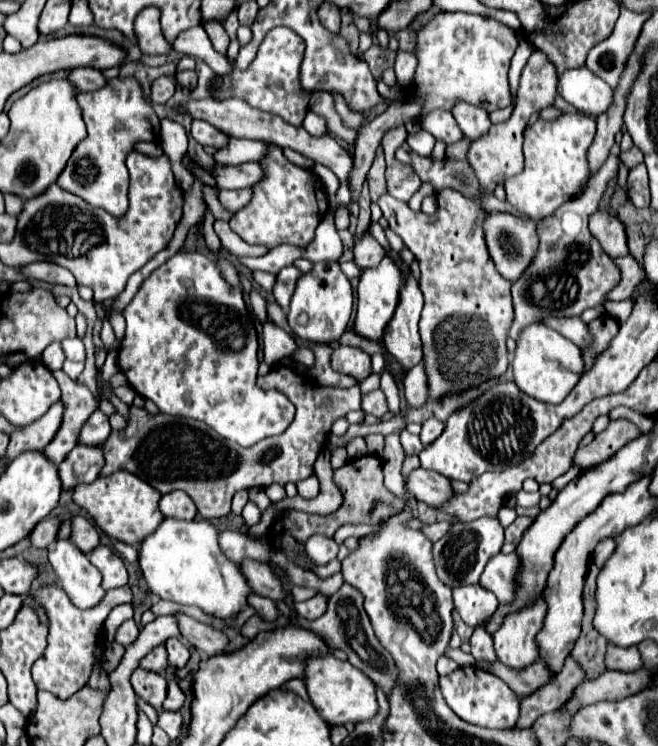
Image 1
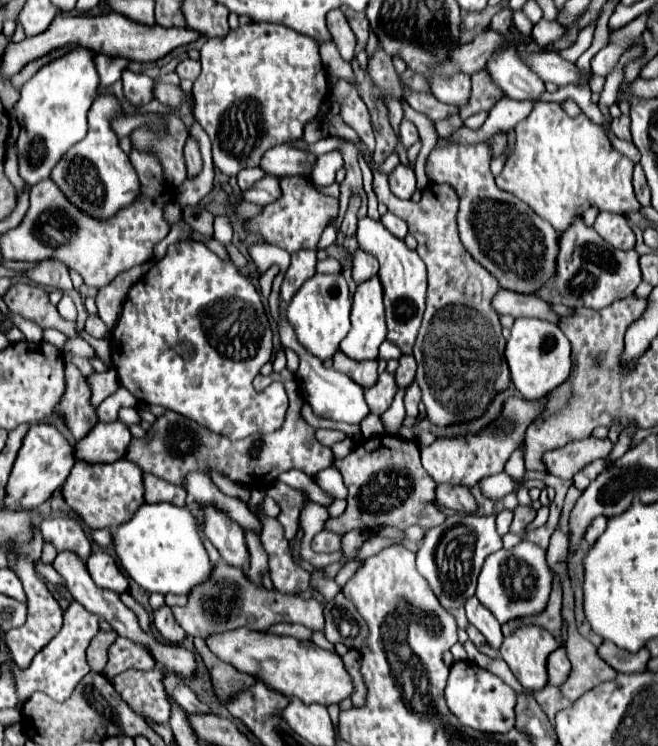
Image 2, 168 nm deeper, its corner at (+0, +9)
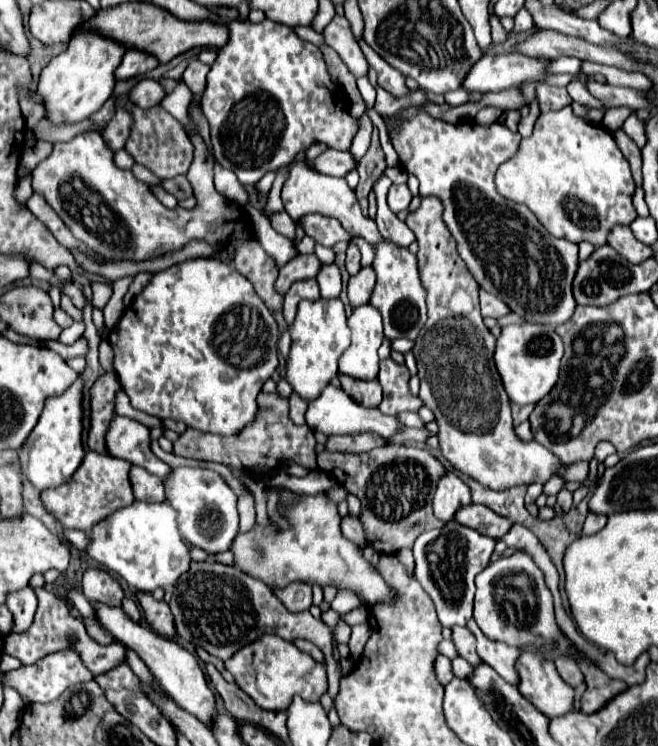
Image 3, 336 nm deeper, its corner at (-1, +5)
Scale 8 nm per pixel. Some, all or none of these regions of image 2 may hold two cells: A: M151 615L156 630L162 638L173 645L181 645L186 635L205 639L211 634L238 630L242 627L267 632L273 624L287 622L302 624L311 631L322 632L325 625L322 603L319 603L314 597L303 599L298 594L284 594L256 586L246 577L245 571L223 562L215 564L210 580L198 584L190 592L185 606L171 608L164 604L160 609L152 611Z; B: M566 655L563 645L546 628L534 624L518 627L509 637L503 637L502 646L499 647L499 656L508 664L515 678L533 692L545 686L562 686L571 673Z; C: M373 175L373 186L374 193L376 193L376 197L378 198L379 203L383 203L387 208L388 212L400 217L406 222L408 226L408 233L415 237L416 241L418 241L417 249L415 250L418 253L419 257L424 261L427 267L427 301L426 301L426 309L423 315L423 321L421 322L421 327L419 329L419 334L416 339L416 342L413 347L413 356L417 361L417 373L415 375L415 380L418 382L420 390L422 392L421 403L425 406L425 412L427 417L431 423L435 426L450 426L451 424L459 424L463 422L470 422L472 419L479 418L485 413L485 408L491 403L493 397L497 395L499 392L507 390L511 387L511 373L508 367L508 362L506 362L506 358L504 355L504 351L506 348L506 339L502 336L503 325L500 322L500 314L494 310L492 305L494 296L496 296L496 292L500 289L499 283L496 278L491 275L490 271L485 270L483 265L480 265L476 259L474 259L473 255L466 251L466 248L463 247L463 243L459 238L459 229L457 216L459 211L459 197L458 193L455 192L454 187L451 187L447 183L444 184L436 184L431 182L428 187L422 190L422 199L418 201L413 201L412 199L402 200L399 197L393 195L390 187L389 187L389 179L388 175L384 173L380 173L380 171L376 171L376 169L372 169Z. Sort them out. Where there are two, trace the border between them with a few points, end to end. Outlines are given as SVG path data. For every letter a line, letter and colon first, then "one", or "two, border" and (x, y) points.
A: two, border (171, 608), (173, 618), (187, 634)
B: two, border (561, 644), (546, 658), (547, 685)
C: one

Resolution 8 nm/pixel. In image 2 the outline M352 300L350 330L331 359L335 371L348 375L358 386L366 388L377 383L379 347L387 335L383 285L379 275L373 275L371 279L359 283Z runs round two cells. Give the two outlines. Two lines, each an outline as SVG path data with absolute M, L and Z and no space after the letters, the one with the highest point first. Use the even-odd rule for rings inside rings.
M373 275L371 279L359 283L352 300L350 330L348 330L348 334L340 342L339 351L358 362L377 360L379 347L387 335L383 285L379 275Z
M339 351L333 355L333 368L342 374L351 377L358 386L363 388L371 387L377 383L377 360L365 360L365 362L358 362L351 357Z

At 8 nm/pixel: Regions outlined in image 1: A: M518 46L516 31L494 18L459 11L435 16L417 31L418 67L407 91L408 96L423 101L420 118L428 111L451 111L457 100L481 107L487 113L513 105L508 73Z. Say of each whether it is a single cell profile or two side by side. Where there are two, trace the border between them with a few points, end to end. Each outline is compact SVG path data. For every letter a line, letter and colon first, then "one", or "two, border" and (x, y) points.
A: one

